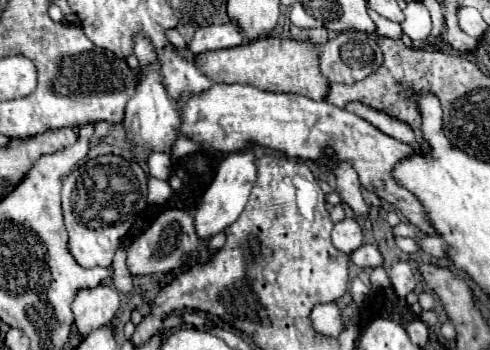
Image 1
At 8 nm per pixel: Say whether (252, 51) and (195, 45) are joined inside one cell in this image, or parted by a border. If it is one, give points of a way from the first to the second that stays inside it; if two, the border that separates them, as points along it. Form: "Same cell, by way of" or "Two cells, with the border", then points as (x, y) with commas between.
Two cells, with the border (196, 56), (210, 51), (224, 50), (232, 47), (237, 47), (243, 45), (244, 43), (247, 43), (247, 40)

